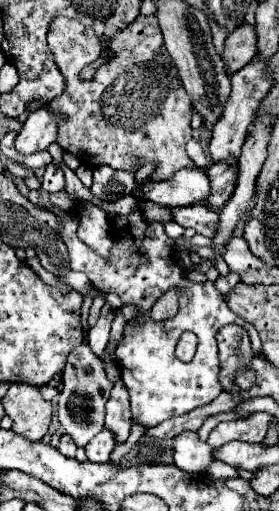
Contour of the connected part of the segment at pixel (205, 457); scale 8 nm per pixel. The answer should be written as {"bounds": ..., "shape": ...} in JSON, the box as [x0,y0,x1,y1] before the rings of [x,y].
{"bounds":[174,431,212,473],"shape":[[[184,431],[174,439],[174,465],[186,473],[202,473],[212,461],[212,447],[198,439],[196,431]]]}

